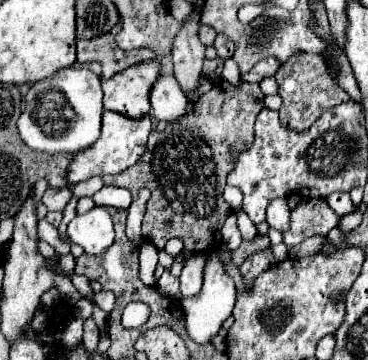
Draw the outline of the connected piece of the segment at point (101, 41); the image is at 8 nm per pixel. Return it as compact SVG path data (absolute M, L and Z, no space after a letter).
M120 23L90 41L78 41L78 63L90 63L90 61L100 61L102 63L102 79L108 79L112 75L116 75L118 71L124 71L130 65L136 65L140 61L148 61L154 59L156 55L152 55L152 51L148 49L130 49L124 51L116 45L116 35L122 31Z

